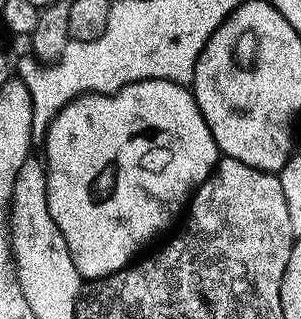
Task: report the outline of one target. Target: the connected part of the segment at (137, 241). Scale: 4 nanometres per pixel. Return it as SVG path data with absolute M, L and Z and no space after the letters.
M142 80L128 86L124 86L120 93L116 93L113 99L105 105L78 105L67 110L57 120L52 131L54 137L54 163L52 162L52 176L54 178L54 204L58 210L60 221L72 241L72 249L80 255L80 261L85 270L102 271L98 273L113 273L124 271L130 266L133 259L139 258L143 250L142 242L146 234L157 225L158 207L178 207L183 205L197 192L197 189L212 173L212 169L220 162L218 142L204 119L203 110L193 90L189 86L177 83L164 83L156 80Z

